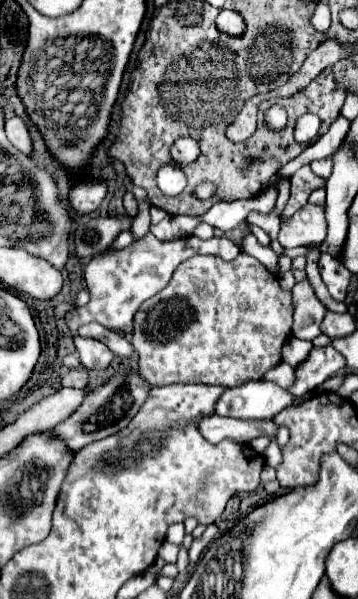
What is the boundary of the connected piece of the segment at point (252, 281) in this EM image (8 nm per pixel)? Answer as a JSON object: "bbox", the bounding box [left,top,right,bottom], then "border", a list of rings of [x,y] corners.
{"bbox":[131,254,293,386],"border":[[[239,254],[235,260],[225,262],[219,256],[193,256],[179,264],[179,268],[173,272],[171,282],[153,298],[145,300],[137,314],[135,314],[135,328],[131,334],[131,344],[135,352],[139,354],[139,374],[143,380],[147,380],[151,386],[163,386],[163,384],[221,384],[221,386],[239,386],[249,380],[259,380],[269,368],[277,366],[281,362],[281,346],[291,336],[291,324],[293,324],[293,304],[291,304],[291,292],[283,292],[279,288],[279,280],[275,274],[271,274],[259,260],[255,260],[249,254]]]}

